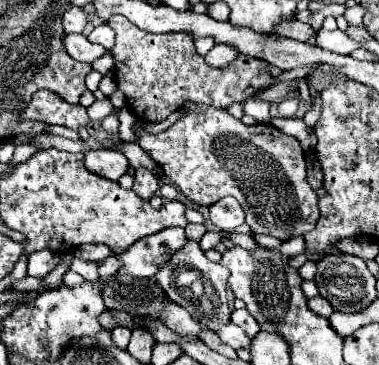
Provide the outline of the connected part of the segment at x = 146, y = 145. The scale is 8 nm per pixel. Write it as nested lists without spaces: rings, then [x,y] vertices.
[[[185,103],[181,107],[185,113],[163,133],[157,135],[145,135],[143,131],[137,131],[141,135],[139,145],[143,151],[163,169],[167,179],[195,205],[209,207],[215,201],[223,199],[225,195],[231,195],[239,201],[239,205],[245,211],[245,223],[251,227],[251,233],[265,233],[273,235],[277,239],[291,239],[297,235],[305,235],[311,229],[315,229],[319,219],[319,197],[307,183],[307,167],[305,167],[305,155],[301,149],[301,143],[275,129],[273,125],[257,123],[257,125],[245,125],[239,119],[231,117],[227,109],[217,109],[211,105],[199,105],[199,103]]]

